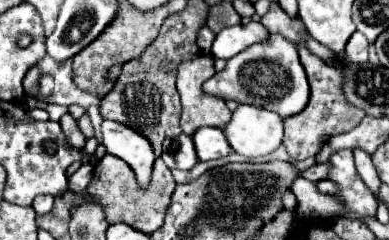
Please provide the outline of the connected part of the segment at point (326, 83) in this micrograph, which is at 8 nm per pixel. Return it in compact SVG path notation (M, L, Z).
M299 44L299 58L307 72L311 96L309 96L309 104L305 106L305 110L283 120L285 122L285 138L307 138L307 156L315 156L323 148L323 136L343 134L343 132L355 128L363 120L365 112L351 106L345 100L343 92L341 92L343 76L339 76L341 74L339 70L335 70L333 66L329 66L327 62L323 62L321 58L311 54L303 44Z

